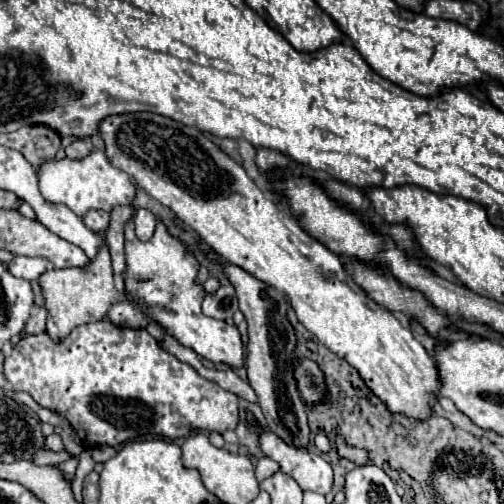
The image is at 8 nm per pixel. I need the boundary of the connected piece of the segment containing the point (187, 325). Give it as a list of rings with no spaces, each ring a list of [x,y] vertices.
[[[131,220],[125,224],[125,262],[125,292],[129,298],[135,298],[141,304],[153,322],[159,322],[167,334],[175,336],[183,346],[195,350],[213,364],[223,362],[231,368],[243,366],[243,342],[239,330],[223,320],[207,318],[201,312],[205,292],[203,286],[195,284],[199,264],[191,252],[187,252],[185,244],[173,238],[161,222],[157,224],[153,238],[147,242],[141,242],[135,236],[135,226]]]

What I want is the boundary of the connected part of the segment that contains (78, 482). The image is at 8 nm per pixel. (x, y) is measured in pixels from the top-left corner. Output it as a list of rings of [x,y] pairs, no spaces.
[[[83,450],[79,456],[77,456],[79,464],[77,464],[77,470],[75,470],[75,476],[73,476],[73,482],[71,482],[71,488],[73,488],[73,494],[75,498],[81,502],[81,486],[83,486],[83,478],[85,474],[89,474],[95,466],[95,460],[91,456],[91,450]]]

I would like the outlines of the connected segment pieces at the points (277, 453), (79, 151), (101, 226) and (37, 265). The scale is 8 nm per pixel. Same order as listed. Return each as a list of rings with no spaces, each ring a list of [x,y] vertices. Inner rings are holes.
[[[269,430],[259,432],[259,448],[267,458],[279,464],[279,472],[289,474],[303,490],[323,494],[331,492],[333,470],[329,462],[319,458],[315,452],[297,450]]]
[[[85,136],[85,138],[73,140],[71,146],[65,148],[65,154],[67,154],[67,158],[71,158],[71,160],[79,160],[79,158],[85,158],[87,154],[91,154],[93,148],[95,148],[95,146],[93,146],[93,140],[91,140],[89,136]]]
[[[91,210],[91,212],[83,218],[85,226],[91,228],[93,232],[107,232],[109,220],[111,220],[109,212],[103,212],[103,210]]]
[[[15,256],[9,262],[9,272],[15,278],[25,278],[25,280],[37,280],[43,272],[49,270],[47,258],[29,258],[29,256]]]

